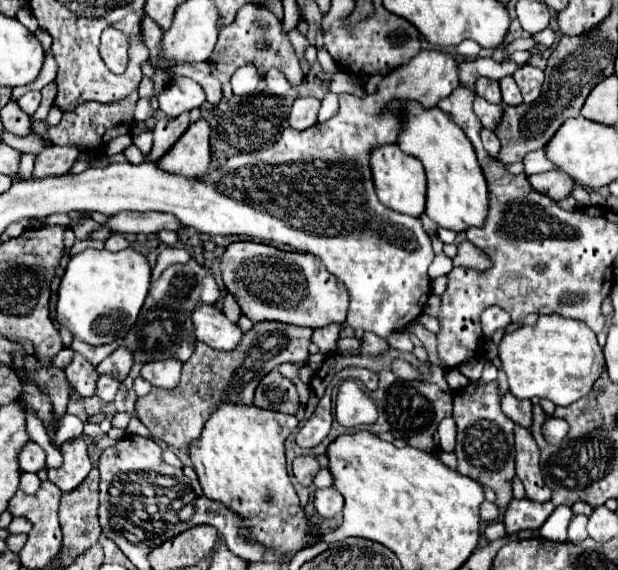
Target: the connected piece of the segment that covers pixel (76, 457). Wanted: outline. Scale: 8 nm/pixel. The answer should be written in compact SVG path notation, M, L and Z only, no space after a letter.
M75 437L61 445L61 455L63 455L63 465L59 469L47 469L49 481L55 483L61 491L71 491L91 471L91 459L87 455L87 445L81 437Z

